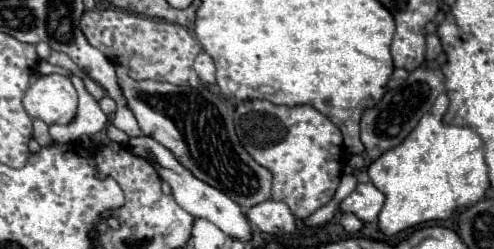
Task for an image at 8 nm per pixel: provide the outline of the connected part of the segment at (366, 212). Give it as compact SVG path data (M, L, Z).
M372 182L358 184L356 190L340 202L342 212L352 212L362 222L376 220L382 206L384 206L384 194Z

